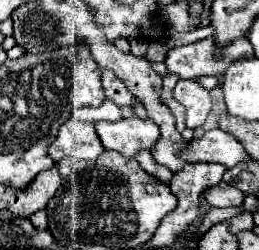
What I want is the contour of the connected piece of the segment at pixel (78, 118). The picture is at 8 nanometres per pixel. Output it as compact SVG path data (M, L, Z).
M108 99L100 107L76 109L62 123L56 141L48 147L48 155L52 157L52 161L60 161L64 157L94 161L104 151L100 139L96 137L96 121L100 119L118 121L122 119L122 111Z

